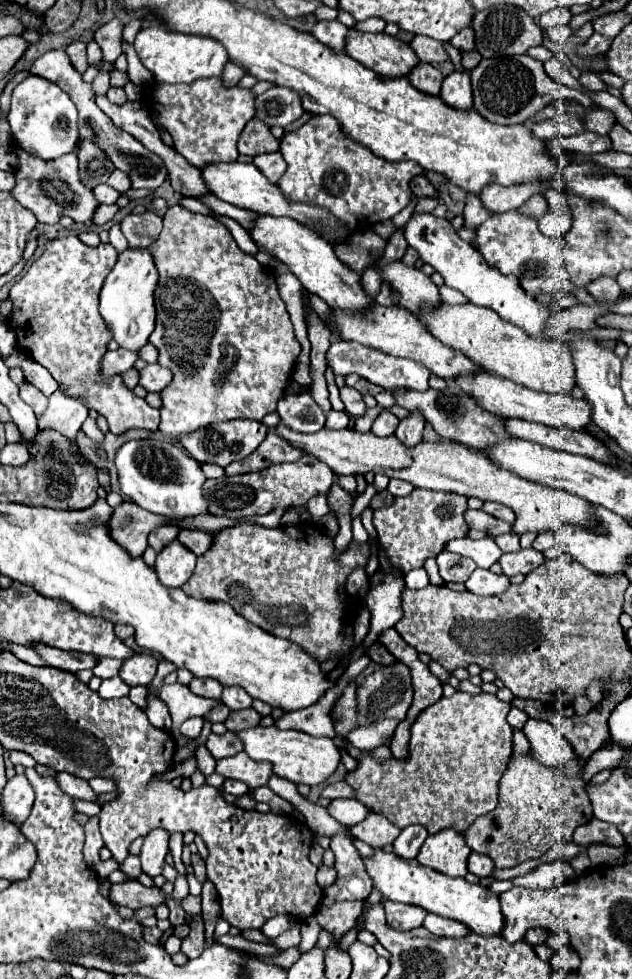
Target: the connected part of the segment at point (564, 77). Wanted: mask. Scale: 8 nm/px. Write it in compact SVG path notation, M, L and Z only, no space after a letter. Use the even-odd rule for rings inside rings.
M550 58L550 60L546 60L544 62L544 70L556 80L556 82L560 82L560 84L564 84L564 86L568 86L568 88L578 88L578 90L584 90L582 86L580 86L580 82L578 80L574 80L562 66L560 66L560 62L556 60L556 58Z

